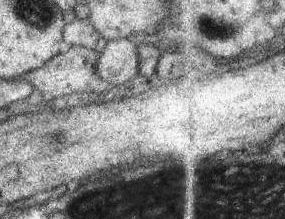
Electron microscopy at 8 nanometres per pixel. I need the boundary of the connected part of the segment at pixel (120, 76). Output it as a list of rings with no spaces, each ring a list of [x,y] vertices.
[[[131,39],[112,40],[98,52],[95,70],[118,92],[125,81],[138,74],[138,64],[136,46]]]

